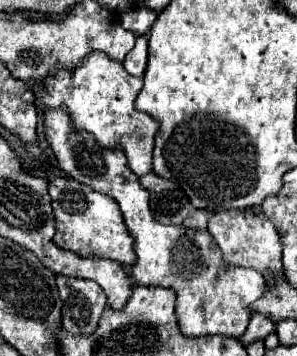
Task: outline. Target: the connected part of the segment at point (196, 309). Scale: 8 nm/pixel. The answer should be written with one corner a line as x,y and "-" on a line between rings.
62,108
46,112
44,136
58,160
58,166
68,176
72,176
82,184
88,184
92,190
102,192
118,202
128,232
134,238
134,250
138,256
136,264
130,268
132,280
138,286
162,286
172,288
176,292
178,296
176,316
182,334
184,336
220,334
240,338
246,332
250,320
252,300
258,300
266,290
264,276
252,268
238,268
238,266
226,268
222,252
214,244
208,230
192,230
186,226
172,226
172,224
166,226
154,220
148,202
150,196
146,188
142,188
140,178
134,172
130,172
124,152
118,148
116,150
98,148
94,136
86,136
86,132
74,132
74,128
70,128
70,116
66,116

